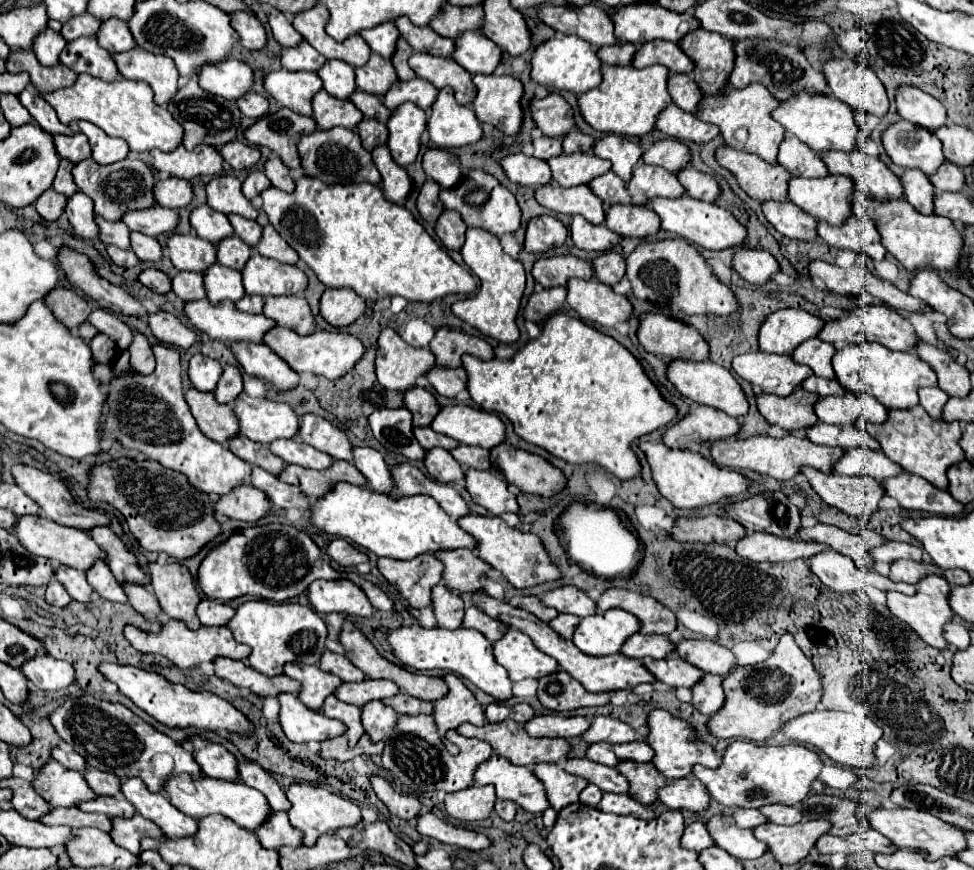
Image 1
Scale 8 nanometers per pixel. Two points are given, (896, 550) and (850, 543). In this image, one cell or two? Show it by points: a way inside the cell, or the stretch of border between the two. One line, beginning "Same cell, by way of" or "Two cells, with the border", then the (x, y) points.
Two cells, with the border (876, 562), (871, 557), (870, 550), (873, 550), (878, 546), (883, 546), (887, 541)

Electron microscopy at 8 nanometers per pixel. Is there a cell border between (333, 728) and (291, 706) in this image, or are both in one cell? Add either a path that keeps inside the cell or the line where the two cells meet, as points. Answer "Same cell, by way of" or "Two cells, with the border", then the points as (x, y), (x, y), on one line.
Same cell, by way of (307, 726)

